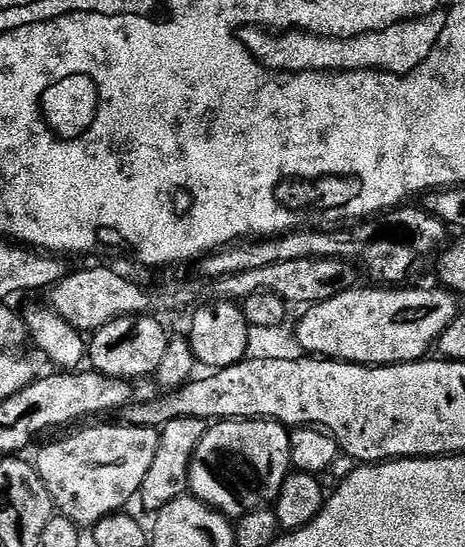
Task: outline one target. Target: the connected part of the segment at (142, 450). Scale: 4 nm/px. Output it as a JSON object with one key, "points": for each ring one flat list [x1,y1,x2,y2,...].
{"points":[[98,422,95,428,86,428,83,432,78,432,75,436,70,436,67,440,54,440,51,444,46,444,38,452,38,460,36,459,36,467,40,478,43,479,44,485,47,486,48,494,54,499,55,509,61,515,67,516,72,523,79,526,92,526,96,522,100,522,104,518,113,516,115,512,121,512,127,507,126,503,130,499,137,497,142,491,142,483,148,475,148,469,152,466,152,458,156,458,156,450,158,449,159,429,156,428,139,428,137,424,123,422,123,424,102,424,106,422]]}

